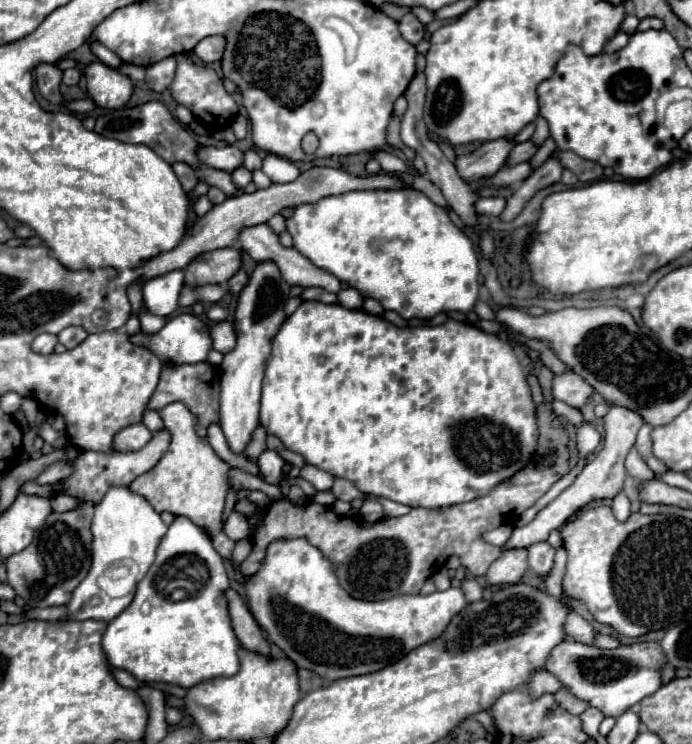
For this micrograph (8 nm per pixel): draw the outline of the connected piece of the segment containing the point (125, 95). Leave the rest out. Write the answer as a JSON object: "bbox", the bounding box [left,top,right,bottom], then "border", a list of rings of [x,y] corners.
{"bbox":[86,62,134,110],"border":[[[102,62],[86,66],[86,84],[88,94],[96,102],[96,106],[108,110],[118,110],[126,106],[134,92],[134,82],[126,74]]]}

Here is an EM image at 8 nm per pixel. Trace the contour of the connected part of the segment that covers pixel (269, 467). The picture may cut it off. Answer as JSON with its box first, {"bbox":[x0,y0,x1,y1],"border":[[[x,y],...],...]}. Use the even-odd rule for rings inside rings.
{"bbox":[256,450,288,484],"border":[[[264,450],[260,458],[256,460],[260,468],[260,476],[268,484],[280,484],[280,480],[286,476],[284,474],[284,464],[288,464],[276,450]]]}

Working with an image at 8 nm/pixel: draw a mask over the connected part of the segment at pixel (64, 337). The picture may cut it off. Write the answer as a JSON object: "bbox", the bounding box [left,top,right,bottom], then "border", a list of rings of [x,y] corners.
{"bbox":[58,326,88,350],"border":[[[70,326],[70,328],[64,328],[60,334],[58,334],[58,342],[64,344],[68,350],[70,348],[76,348],[78,344],[82,344],[86,340],[88,332],[80,326]]]}

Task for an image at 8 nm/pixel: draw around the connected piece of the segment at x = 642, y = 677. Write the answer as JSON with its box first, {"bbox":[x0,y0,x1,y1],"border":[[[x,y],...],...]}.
{"bbox":[546,640,666,718],"border":[[[562,640],[550,652],[546,660],[546,670],[554,674],[572,696],[588,702],[588,706],[592,708],[598,708],[604,716],[616,718],[662,686],[656,672],[656,666],[660,662],[666,662],[666,658],[654,642],[622,646],[616,650],[602,650],[592,644]]]}

